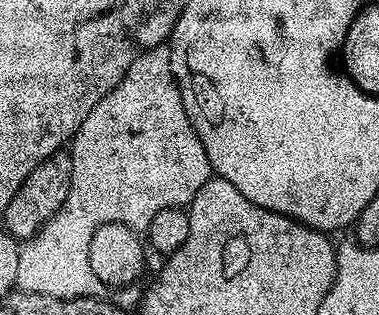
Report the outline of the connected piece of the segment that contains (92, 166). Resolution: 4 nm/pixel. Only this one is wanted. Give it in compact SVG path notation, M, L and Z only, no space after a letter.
M167 45L155 46L146 52L142 52L134 60L134 64L130 64L130 68L126 68L126 76L122 76L120 83L110 92L106 92L106 96L102 100L98 100L98 104L94 104L94 108L86 116L86 120L82 120L78 132L72 136L70 153L74 164L70 196L66 196L66 204L46 225L33 238L27 239L21 245L16 285L26 292L34 292L42 296L54 296L55 298L104 298L106 288L102 284L102 280L98 280L98 276L94 276L94 268L90 268L90 244L94 240L96 229L102 224L117 222L118 224L126 224L131 230L137 232L147 231L150 220L154 220L154 216L158 216L158 212L175 206L181 208L191 206L194 196L198 196L202 184L206 184L208 179L213 177L212 166L206 160L206 148L202 148L202 140L198 140L198 132L194 132L194 128L190 124L190 116L186 116L186 108L172 71L172 61Z

